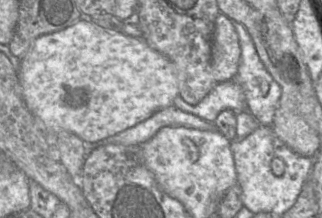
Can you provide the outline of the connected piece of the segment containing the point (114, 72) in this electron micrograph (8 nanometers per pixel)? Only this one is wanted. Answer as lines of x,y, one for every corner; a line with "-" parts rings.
89,16
79,18
72,25
60,31
37,37
27,54
20,59
20,67
17,73
25,104
32,114
42,123
44,130
53,131
57,134
62,131
73,133
87,145
98,143
143,122
158,110
172,106
173,100
179,95
176,69
167,57
152,49
142,37
132,37
123,32
107,30
94,23

